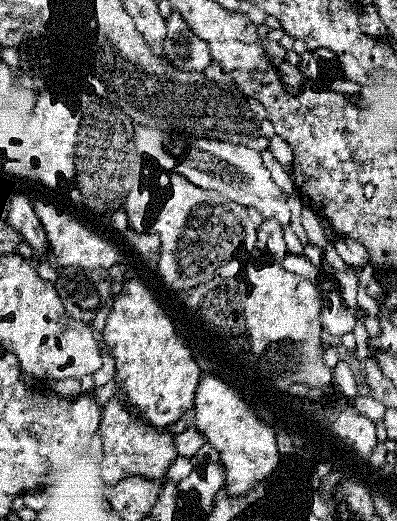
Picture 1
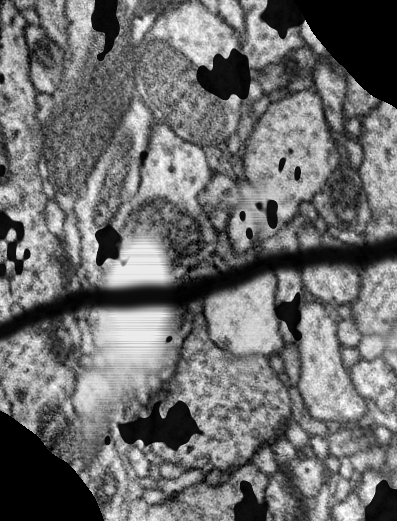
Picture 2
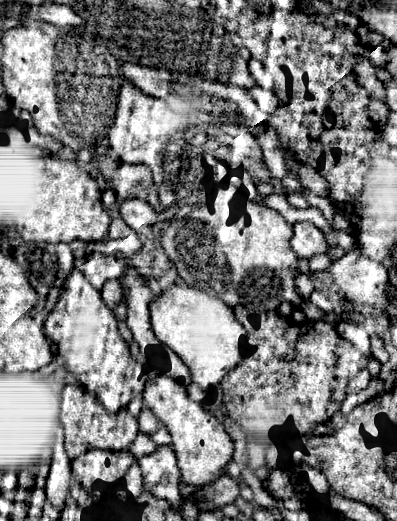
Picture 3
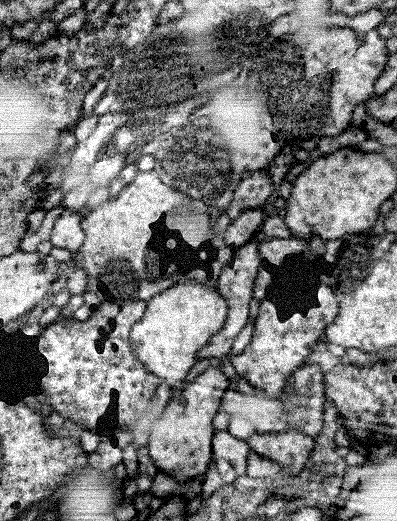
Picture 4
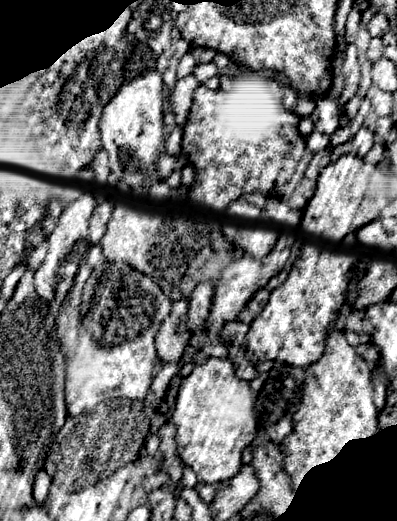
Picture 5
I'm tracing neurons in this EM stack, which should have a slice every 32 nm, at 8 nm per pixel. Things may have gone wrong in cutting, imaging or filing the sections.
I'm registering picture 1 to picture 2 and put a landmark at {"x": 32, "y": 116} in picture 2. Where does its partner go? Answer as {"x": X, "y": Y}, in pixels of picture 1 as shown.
{"x": 232, "y": 69}

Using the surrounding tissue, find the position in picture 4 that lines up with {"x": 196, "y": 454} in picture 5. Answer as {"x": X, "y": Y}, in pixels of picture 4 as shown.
{"x": 359, "y": 162}

